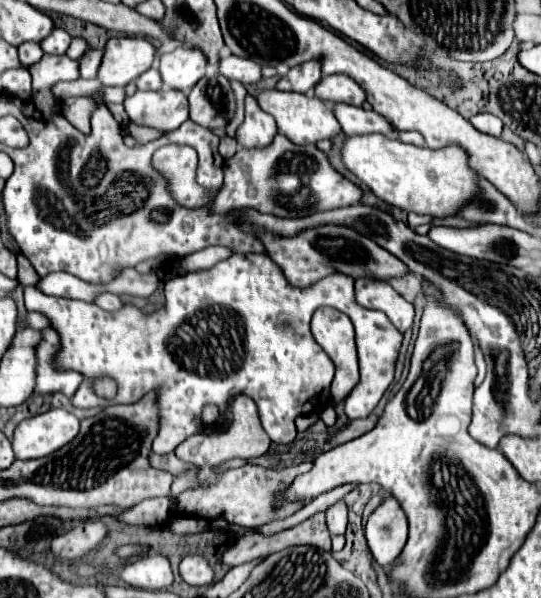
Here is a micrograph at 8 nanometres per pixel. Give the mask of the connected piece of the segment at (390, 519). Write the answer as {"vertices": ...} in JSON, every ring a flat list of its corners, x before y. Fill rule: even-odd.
{"vertices":[[387,497,369,515,365,537,375,561,385,567,399,557,407,543,407,515,395,497]]}

